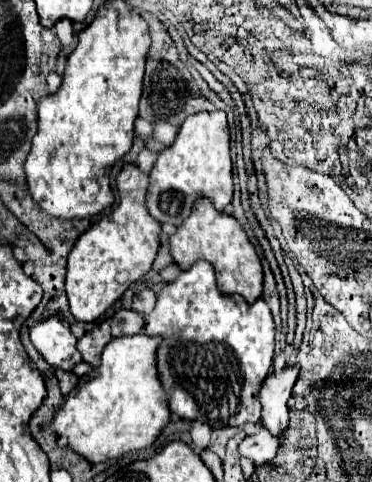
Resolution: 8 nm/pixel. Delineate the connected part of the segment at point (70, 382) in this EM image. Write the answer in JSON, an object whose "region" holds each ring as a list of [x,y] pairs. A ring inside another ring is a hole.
{"region":[[[56,369],[56,377],[58,377],[58,381],[60,381],[60,389],[62,389],[64,395],[68,395],[68,393],[76,387],[76,383],[78,383],[78,377],[76,377],[72,371]]]}

